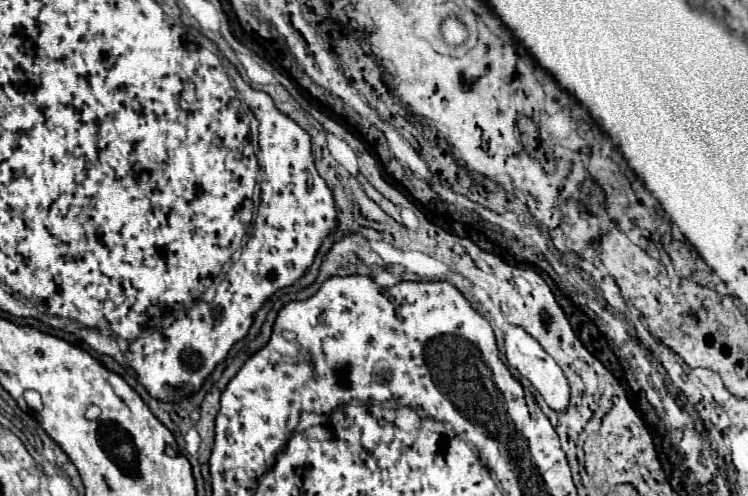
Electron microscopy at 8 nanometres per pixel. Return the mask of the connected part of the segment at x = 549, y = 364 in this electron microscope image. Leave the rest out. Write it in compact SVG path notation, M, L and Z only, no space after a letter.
M511 326L507 330L507 334L505 334L505 356L507 356L509 366L515 366L519 370L519 374L525 376L535 386L535 390L543 396L543 400L547 402L549 408L553 408L555 412L565 412L569 408L569 382L567 382L567 378L563 376L557 362L523 328Z

